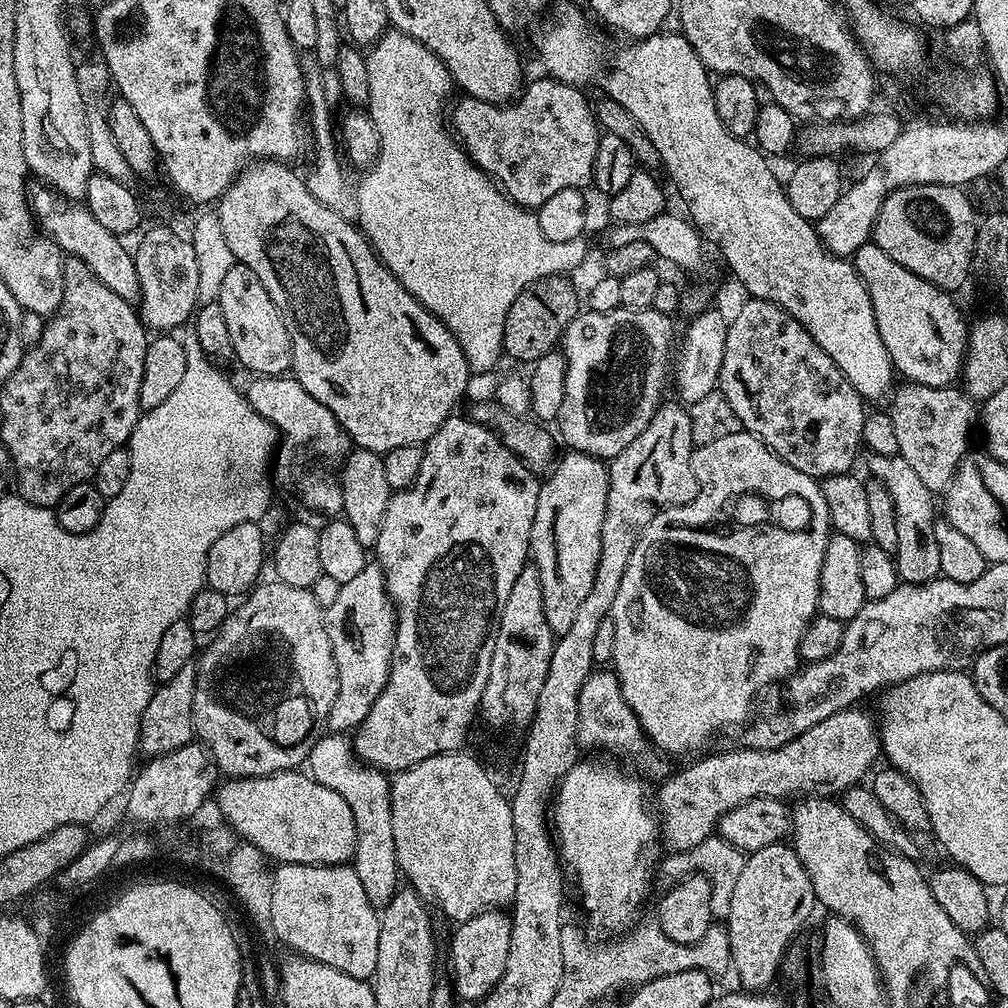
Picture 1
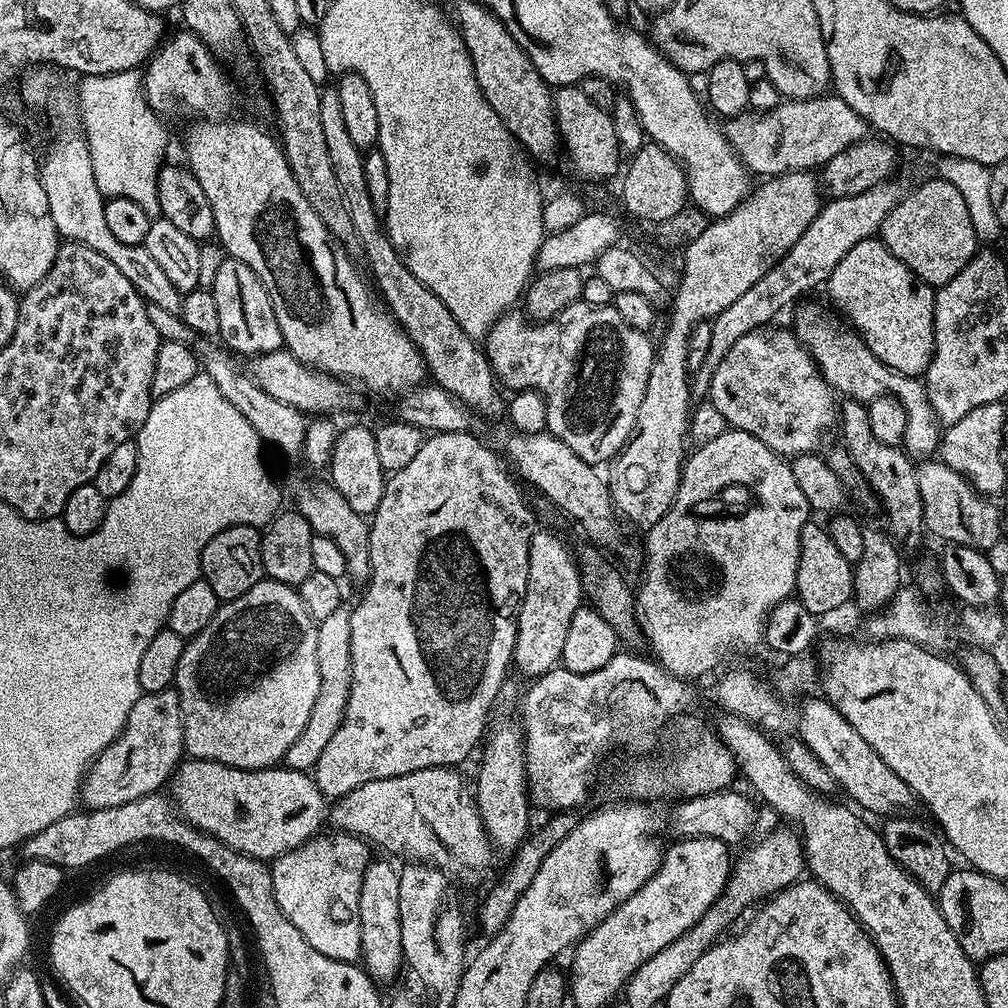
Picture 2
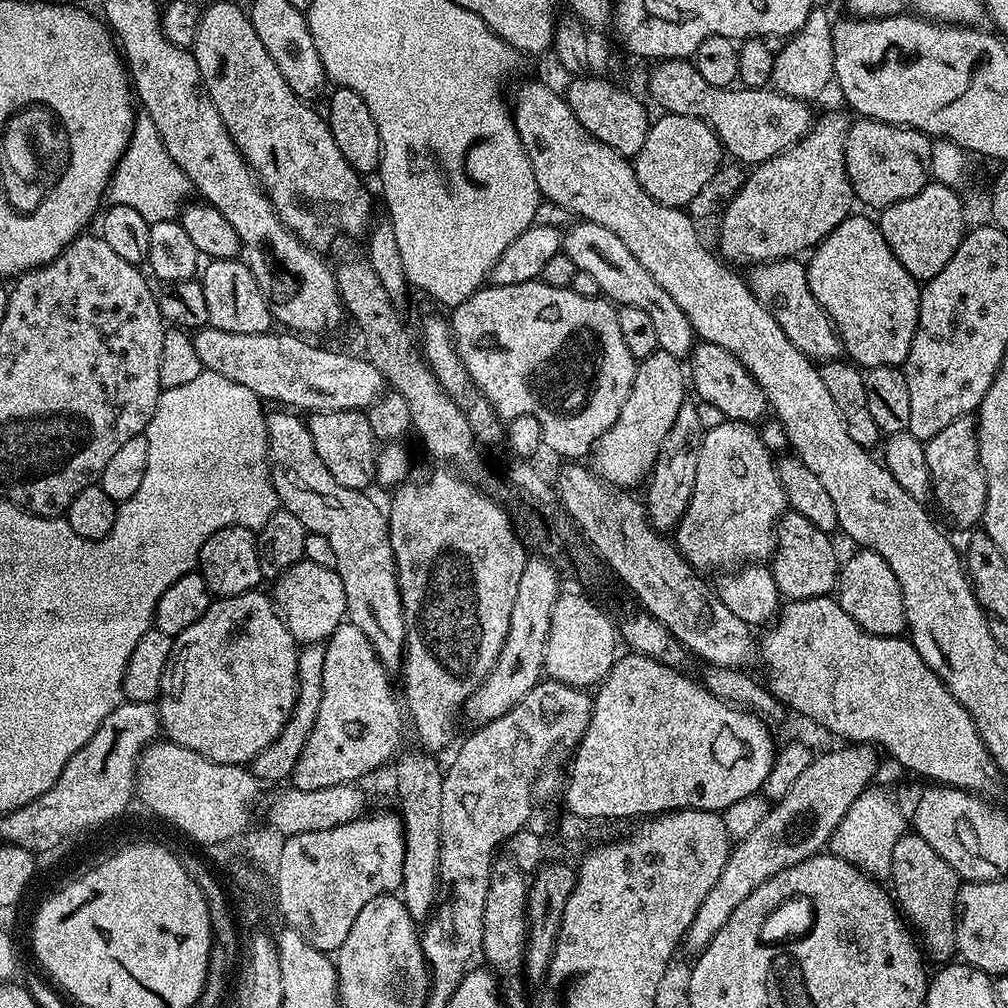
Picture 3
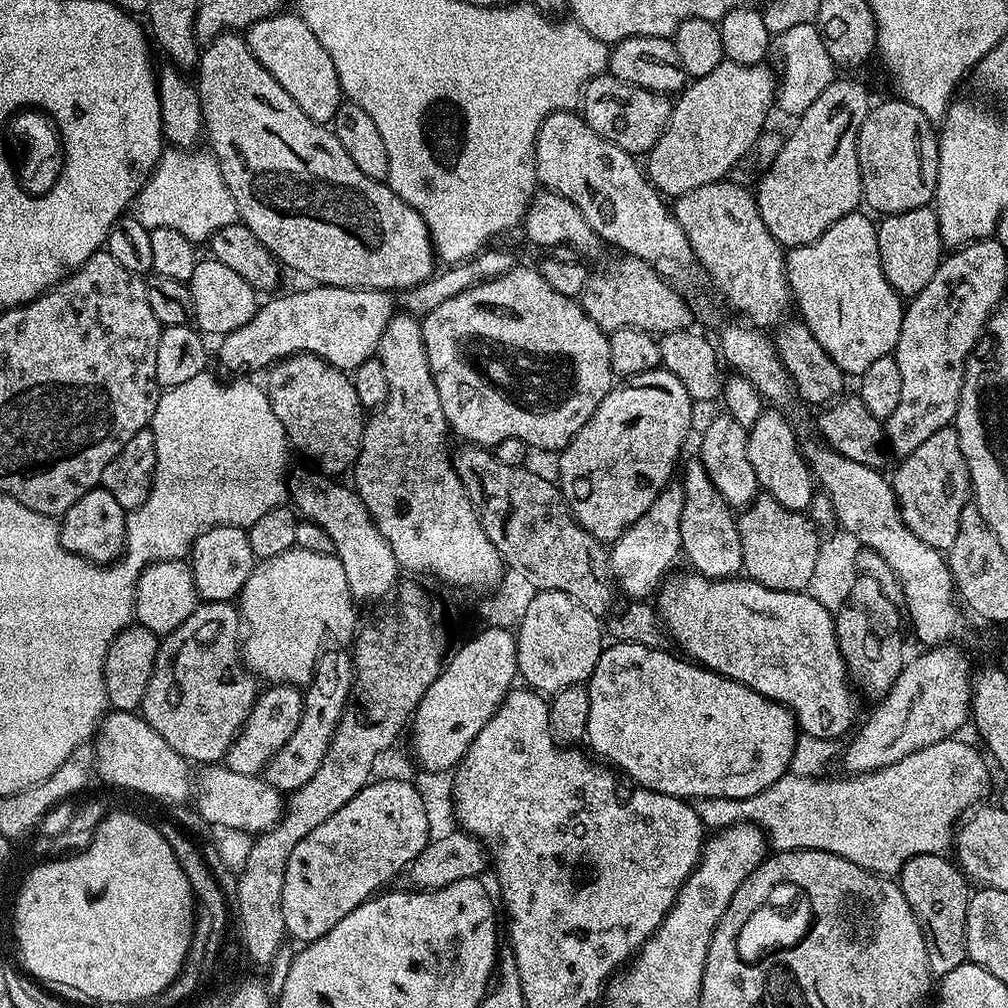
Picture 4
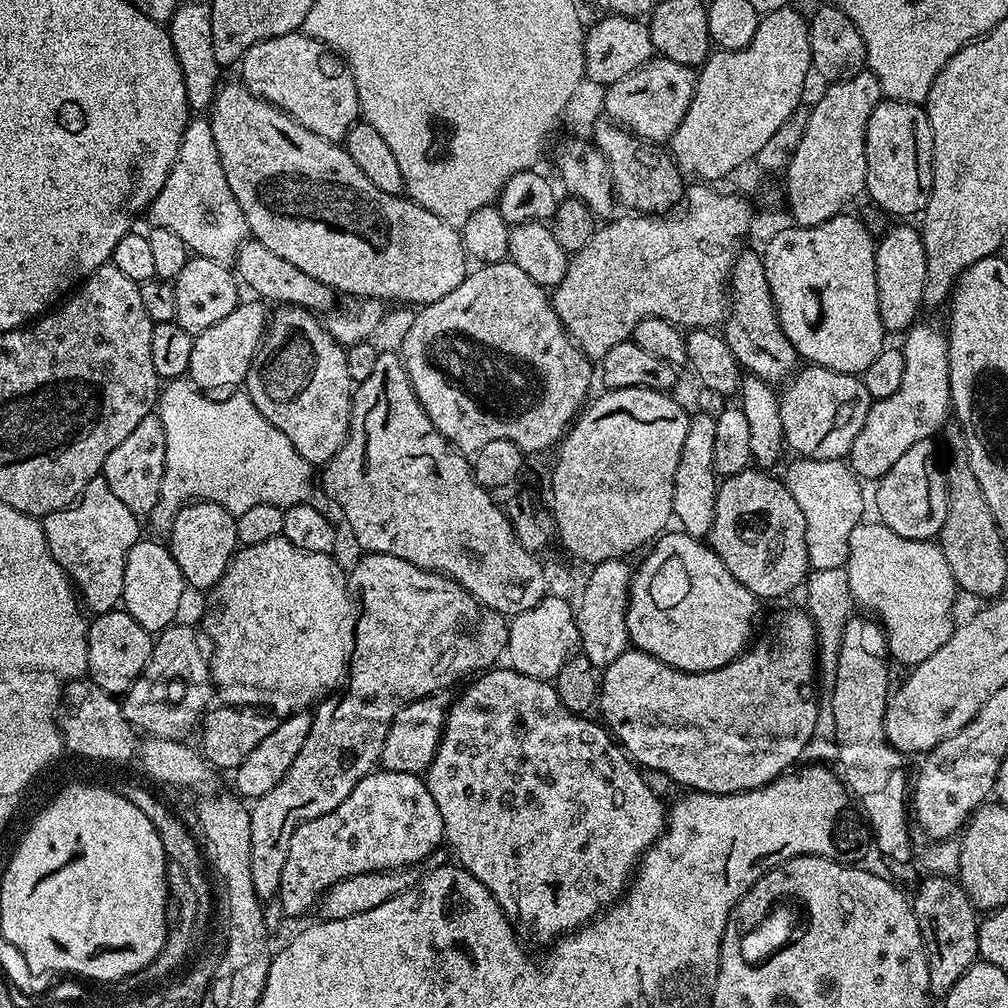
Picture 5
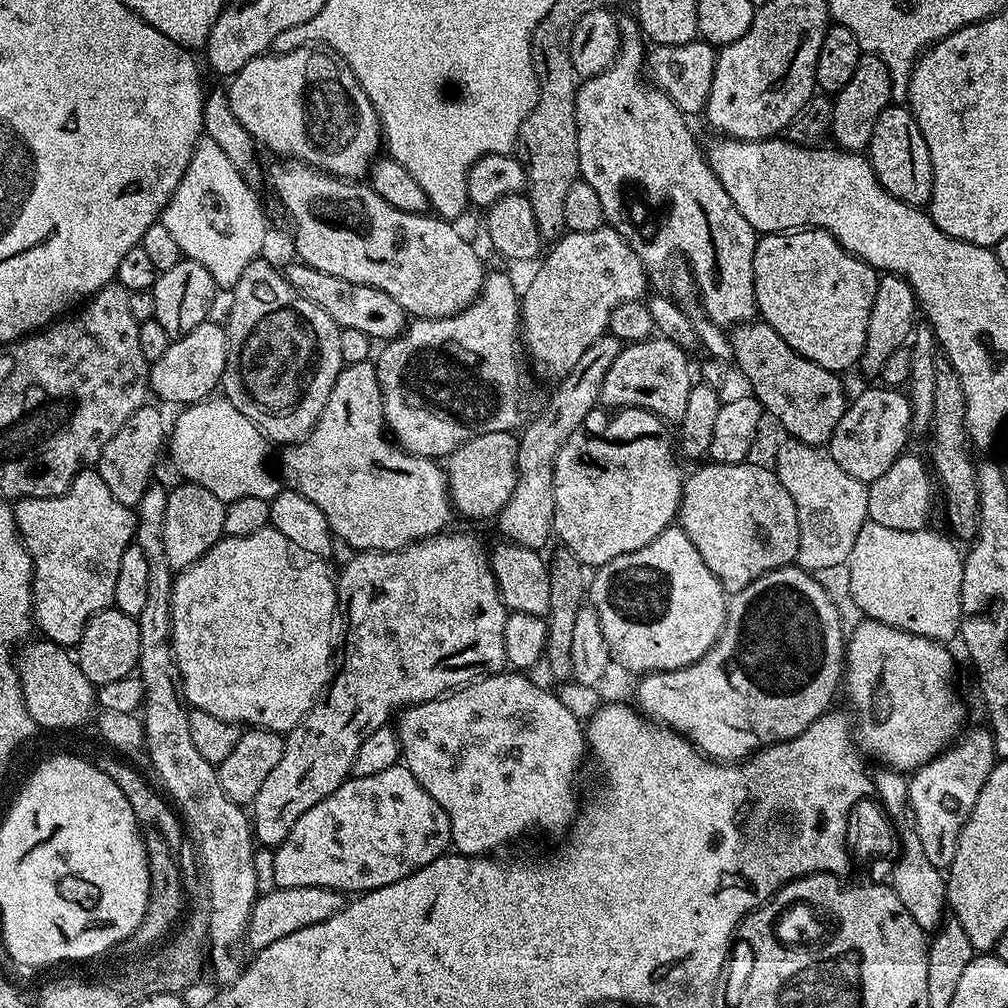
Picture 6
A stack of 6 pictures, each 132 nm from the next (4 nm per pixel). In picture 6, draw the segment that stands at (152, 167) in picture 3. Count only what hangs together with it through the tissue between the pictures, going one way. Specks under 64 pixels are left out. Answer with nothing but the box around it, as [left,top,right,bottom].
[160,138,268,289]

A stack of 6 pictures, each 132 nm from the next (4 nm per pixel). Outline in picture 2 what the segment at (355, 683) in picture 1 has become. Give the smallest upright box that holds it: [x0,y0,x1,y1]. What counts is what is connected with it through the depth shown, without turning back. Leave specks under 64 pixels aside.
[283,607,352,772]

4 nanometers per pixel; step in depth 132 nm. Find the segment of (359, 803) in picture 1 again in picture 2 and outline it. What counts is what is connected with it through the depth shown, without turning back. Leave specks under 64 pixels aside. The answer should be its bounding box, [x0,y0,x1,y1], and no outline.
[358,859,402,982]

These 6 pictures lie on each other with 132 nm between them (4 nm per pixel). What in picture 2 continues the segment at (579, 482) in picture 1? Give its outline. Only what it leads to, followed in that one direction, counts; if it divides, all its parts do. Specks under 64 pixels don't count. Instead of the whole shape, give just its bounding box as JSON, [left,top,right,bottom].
[515,531,584,678]

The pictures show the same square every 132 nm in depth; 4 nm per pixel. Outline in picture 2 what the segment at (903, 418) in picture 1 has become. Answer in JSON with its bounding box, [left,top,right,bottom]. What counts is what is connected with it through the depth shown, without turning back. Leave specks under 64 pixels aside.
[794,304,942,458]

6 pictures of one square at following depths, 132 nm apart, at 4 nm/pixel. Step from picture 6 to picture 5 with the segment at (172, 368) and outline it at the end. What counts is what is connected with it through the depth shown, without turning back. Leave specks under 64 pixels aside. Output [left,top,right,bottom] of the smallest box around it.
[186,298,270,390]

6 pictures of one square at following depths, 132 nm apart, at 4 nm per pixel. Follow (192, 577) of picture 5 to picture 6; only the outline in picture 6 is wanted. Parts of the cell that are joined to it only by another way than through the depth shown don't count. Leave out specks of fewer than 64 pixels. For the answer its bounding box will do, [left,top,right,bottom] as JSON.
[162,482,225,570]

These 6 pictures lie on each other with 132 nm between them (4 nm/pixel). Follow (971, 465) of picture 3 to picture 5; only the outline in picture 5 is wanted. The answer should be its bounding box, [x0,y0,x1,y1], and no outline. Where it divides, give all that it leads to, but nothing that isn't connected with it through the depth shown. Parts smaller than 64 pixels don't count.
[875,439,948,540]

